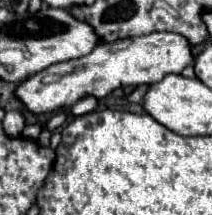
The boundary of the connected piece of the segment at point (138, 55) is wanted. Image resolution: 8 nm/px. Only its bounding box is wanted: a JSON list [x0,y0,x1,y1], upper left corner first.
[17,32,195,114]

